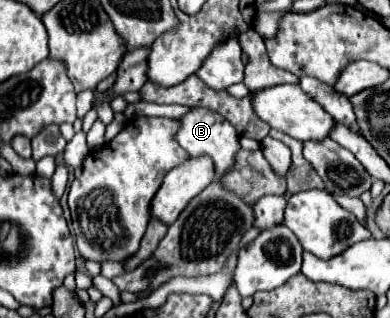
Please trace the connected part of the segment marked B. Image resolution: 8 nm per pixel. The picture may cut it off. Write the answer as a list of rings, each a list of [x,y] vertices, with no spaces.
[[[191,107],[189,113],[185,113],[183,117],[179,117],[179,129],[175,133],[175,141],[191,155],[197,157],[199,153],[207,153],[217,169],[217,179],[223,177],[229,171],[229,165],[233,165],[233,157],[235,153],[241,149],[239,147],[239,135],[235,133],[235,129],[229,125],[227,119],[223,119],[219,113],[209,111],[205,107]]]

